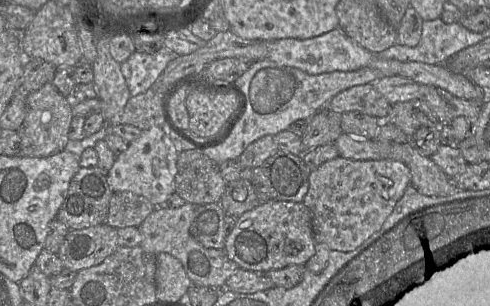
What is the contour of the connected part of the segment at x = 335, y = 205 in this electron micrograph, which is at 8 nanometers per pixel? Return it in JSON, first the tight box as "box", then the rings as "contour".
{"box":[303,157,411,251],"contour":[[[337,157],[313,169],[303,203],[312,214],[315,243],[352,251],[381,228],[411,184],[409,168],[400,161],[352,160]]]}

